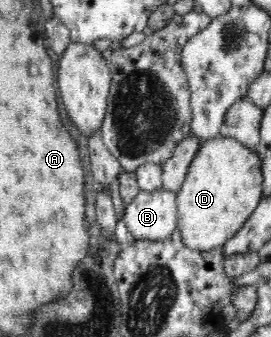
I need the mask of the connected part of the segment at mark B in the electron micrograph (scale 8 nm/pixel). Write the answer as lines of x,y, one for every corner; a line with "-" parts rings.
163,186
153,191
139,190
130,204
125,205
123,222
135,240
161,241
177,229
177,194

